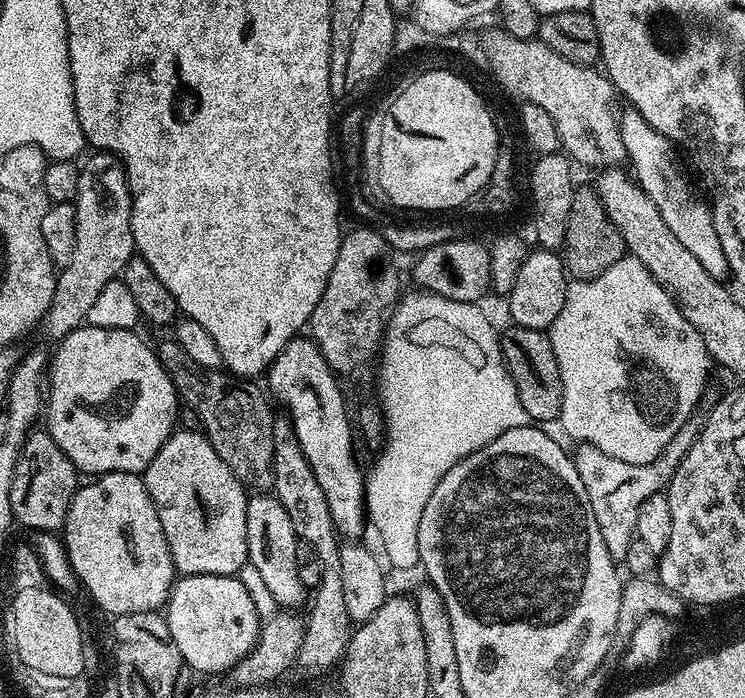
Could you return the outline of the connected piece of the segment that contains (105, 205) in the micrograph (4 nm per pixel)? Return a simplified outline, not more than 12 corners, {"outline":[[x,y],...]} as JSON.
{"outline":[[118,157],[80,168],[74,258],[42,329],[81,327],[136,252],[132,191]]}

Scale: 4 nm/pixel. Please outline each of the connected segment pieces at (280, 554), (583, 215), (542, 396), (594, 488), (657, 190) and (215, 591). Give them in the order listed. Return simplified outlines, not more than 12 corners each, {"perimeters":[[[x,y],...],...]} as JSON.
{"perimeters":[[[272,494],[246,502],[248,563],[281,609],[306,600],[297,534]],[[595,187],[572,193],[562,249],[572,280],[626,254]],[[547,331],[499,338],[529,421],[559,421],[562,378]],[[692,415],[648,464],[577,443],[574,459],[612,559],[638,506],[664,492],[700,437]],[[634,110],[620,133],[634,179],[706,274],[729,275],[711,207],[677,149]],[[180,576],[172,641],[193,673],[227,673],[262,623],[236,576]]]}

